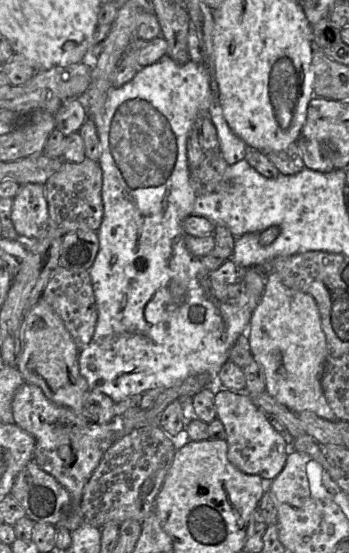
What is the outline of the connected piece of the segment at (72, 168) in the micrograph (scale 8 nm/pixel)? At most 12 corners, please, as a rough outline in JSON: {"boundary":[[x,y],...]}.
{"boundary":[[87,157],[45,183],[49,225],[97,231],[103,175]]}

